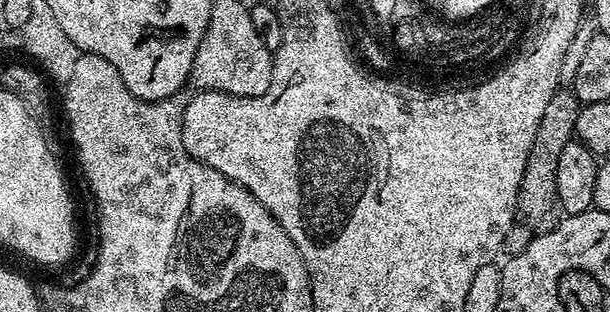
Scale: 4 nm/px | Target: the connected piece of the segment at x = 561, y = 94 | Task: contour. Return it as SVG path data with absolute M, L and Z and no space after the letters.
M558 88L555 95L551 95L543 119L539 119L539 131L535 131L535 143L531 143L531 155L527 155L527 167L523 167L523 179L517 196L517 212L520 220L525 220L533 228L534 234L546 233L561 222L563 210L559 203L559 155L563 155L563 147L574 140L576 131L576 117L582 104L577 96L568 88Z

